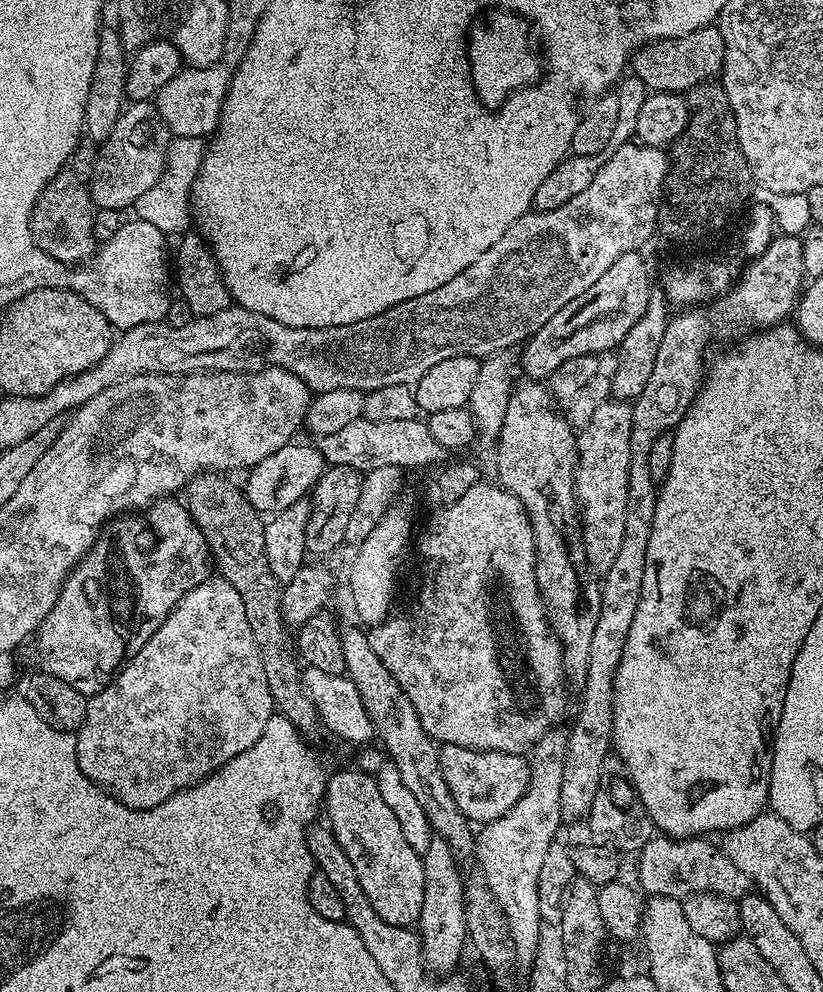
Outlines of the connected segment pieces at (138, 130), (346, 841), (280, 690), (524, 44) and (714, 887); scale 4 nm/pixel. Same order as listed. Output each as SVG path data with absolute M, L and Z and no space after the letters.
M147 100L129 103L114 122L114 130L110 130L110 138L102 141L104 153L96 164L96 173L90 179L92 203L96 208L131 209L162 178L162 170L166 166L168 145L174 136L169 132L162 114L155 103Z
M344 768L333 776L331 773L324 786L322 808L328 811L326 823L338 838L338 846L342 846L346 858L350 858L358 874L358 882L362 882L362 890L366 890L366 898L370 898L370 906L378 910L378 918L403 928L415 925L422 914L422 894L426 890L424 862L406 842L402 826L398 826L390 806L382 802L382 790L378 790L375 775L371 771L355 772L352 768Z
M202 470L192 480L188 481L186 487L186 507L196 524L199 535L208 543L212 551L212 560L216 563L219 579L230 582L238 595L242 597L242 606L246 606L246 622L250 622L250 634L254 634L254 642L258 646L258 654L262 658L262 670L266 670L266 682L270 686L270 694L275 711L293 724L300 735L309 741L315 742L322 733L320 715L318 710L310 702L310 698L304 689L304 683L300 677L302 671L301 661L293 637L290 635L288 623L282 618L282 585L279 578L270 570L270 562L266 562L266 534L264 526L265 517L256 511L239 487L236 488L228 481L227 475Z
M507 10L489 11L473 23L468 38L468 66L472 69L472 89L484 107L493 110L499 108L513 92L539 79L542 64L537 51L535 54L532 48L533 34L524 17Z
M663 834L653 835L650 842L640 849L640 865L636 872L640 875L638 888L649 897L674 896L687 898L695 892L712 892L715 896L725 896L728 900L739 901L741 896L749 895L748 876L734 866L723 847L711 844L708 838L673 838Z

